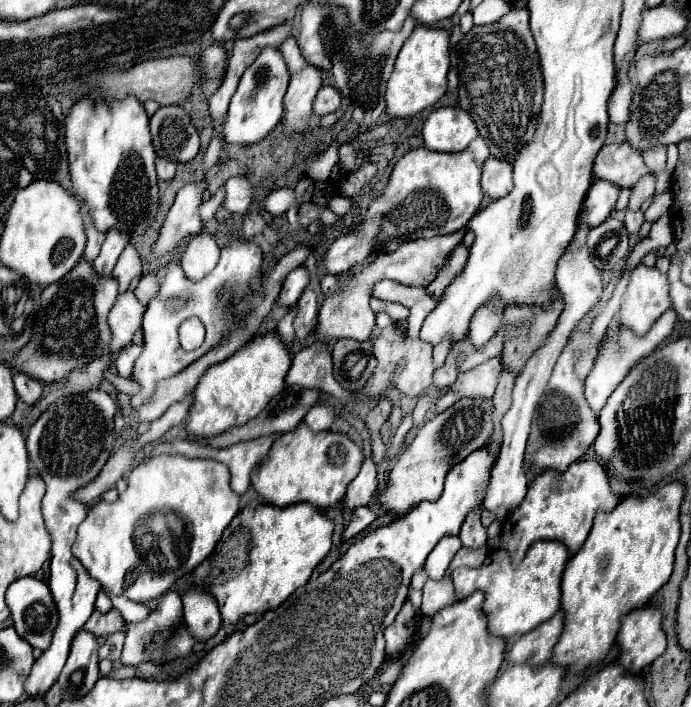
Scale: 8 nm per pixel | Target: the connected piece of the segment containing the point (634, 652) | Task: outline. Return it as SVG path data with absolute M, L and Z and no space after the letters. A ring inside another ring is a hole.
M644 606L626 614L622 618L622 628L618 632L616 642L620 646L620 656L618 656L620 666L632 674L640 674L642 668L646 668L666 650L666 632L662 630L662 610L654 606Z

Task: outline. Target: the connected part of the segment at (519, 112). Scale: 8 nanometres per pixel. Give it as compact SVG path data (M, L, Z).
M512 8L506 16L502 16L498 22L490 26L474 26L464 38L462 44L458 44L458 102L464 112L468 112L484 138L484 142L490 148L490 156L496 156L500 160L508 160L514 164L520 150L532 140L538 118L540 118L540 106L542 106L542 70L538 64L536 46L528 28L528 10L526 8Z

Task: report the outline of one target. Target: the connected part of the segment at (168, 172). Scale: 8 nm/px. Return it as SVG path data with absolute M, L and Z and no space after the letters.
M156 158L156 174L158 174L160 182L172 180L174 172L176 172L176 162L170 162L170 160L164 160L164 158Z

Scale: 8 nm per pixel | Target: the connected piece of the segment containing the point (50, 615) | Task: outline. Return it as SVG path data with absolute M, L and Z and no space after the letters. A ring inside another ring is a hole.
M32 576L20 578L20 580L16 580L8 588L6 602L8 602L8 608L10 608L10 618L14 622L16 634L22 640L26 640L32 648L46 650L50 646L50 638L52 638L52 632L54 632L56 622L58 622L56 608L54 608L54 602L52 602L48 584L42 582L42 580L38 580L38 578L32 578Z

